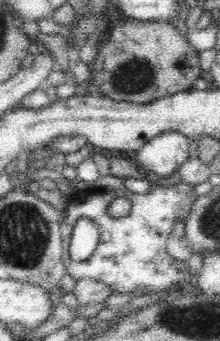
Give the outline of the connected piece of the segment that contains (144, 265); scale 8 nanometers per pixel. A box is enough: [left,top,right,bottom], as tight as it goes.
[60,182,197,297]

